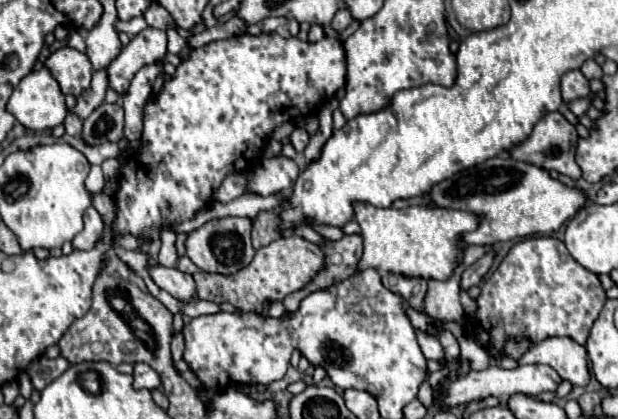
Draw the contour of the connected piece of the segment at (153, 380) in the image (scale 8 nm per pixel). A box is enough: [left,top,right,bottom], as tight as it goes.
[134,363,160,389]

